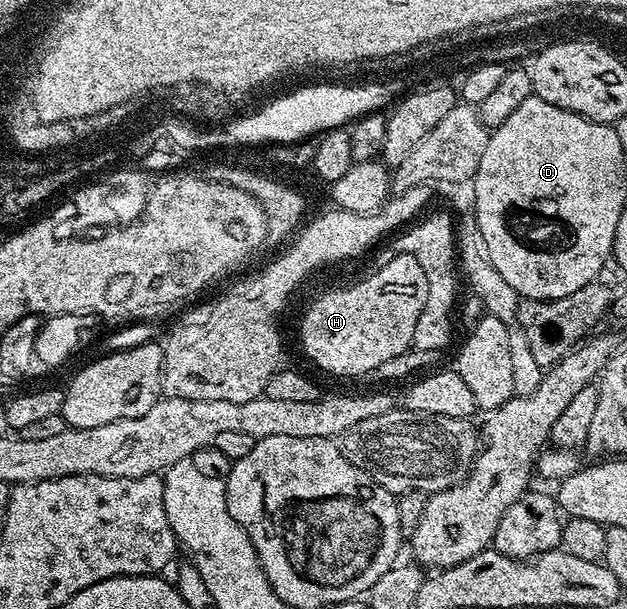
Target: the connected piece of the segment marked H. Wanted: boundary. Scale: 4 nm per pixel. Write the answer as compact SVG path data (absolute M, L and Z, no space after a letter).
M402 253L389 263L372 270L365 280L352 284L349 288L336 288L333 292L324 292L304 312L304 321L300 324L300 340L304 343L304 352L324 372L333 372L336 376L367 377L376 367L396 358L412 348L414 326L426 306L426 274L410 254Z

